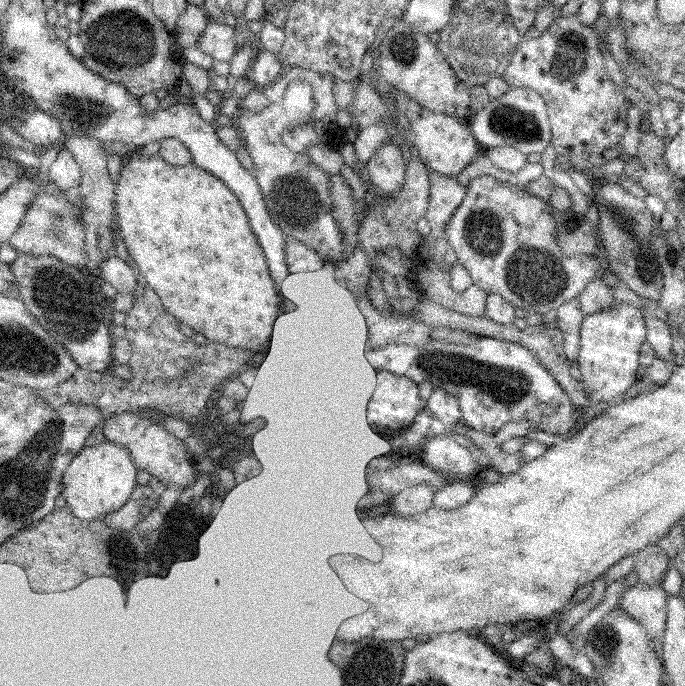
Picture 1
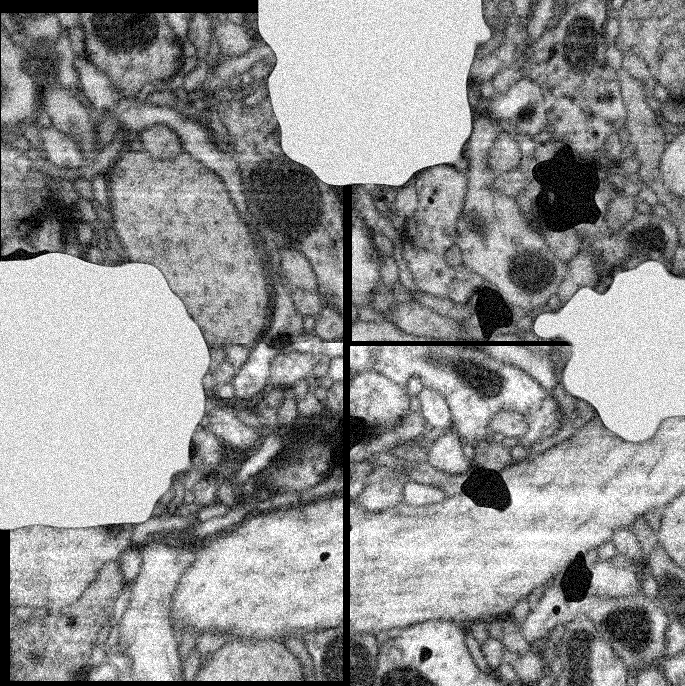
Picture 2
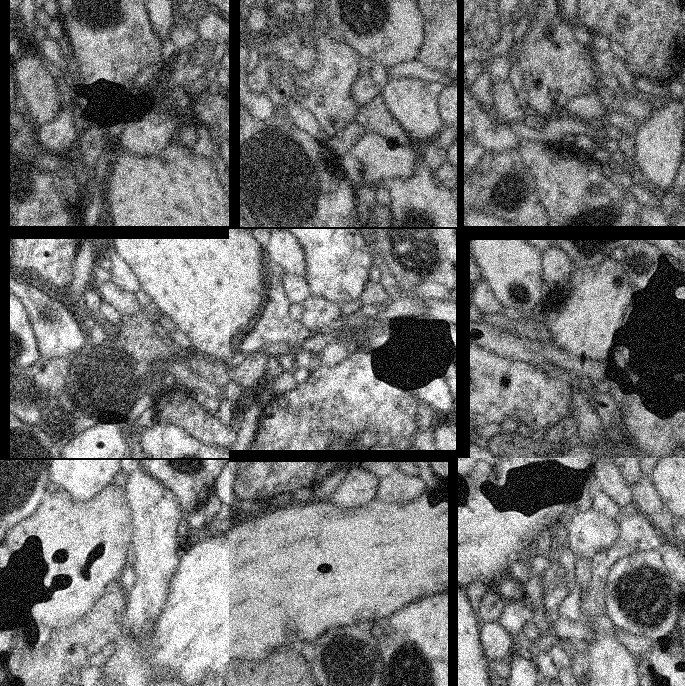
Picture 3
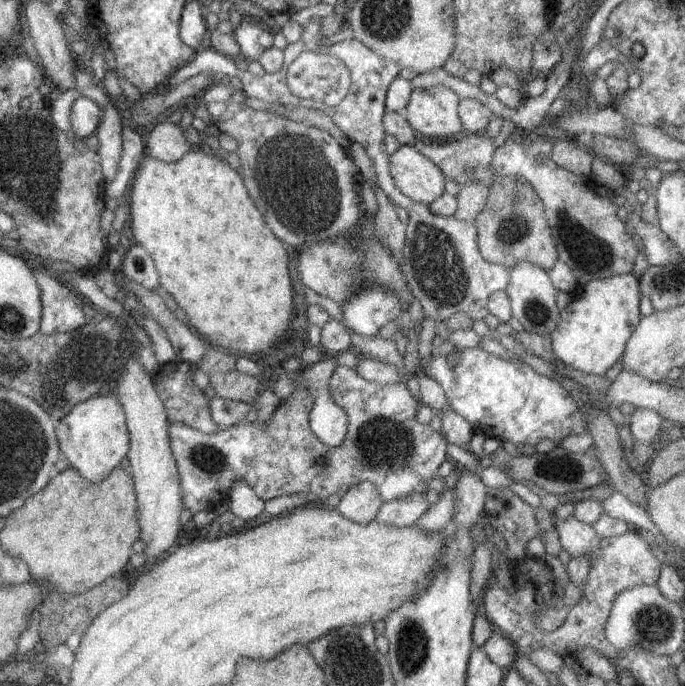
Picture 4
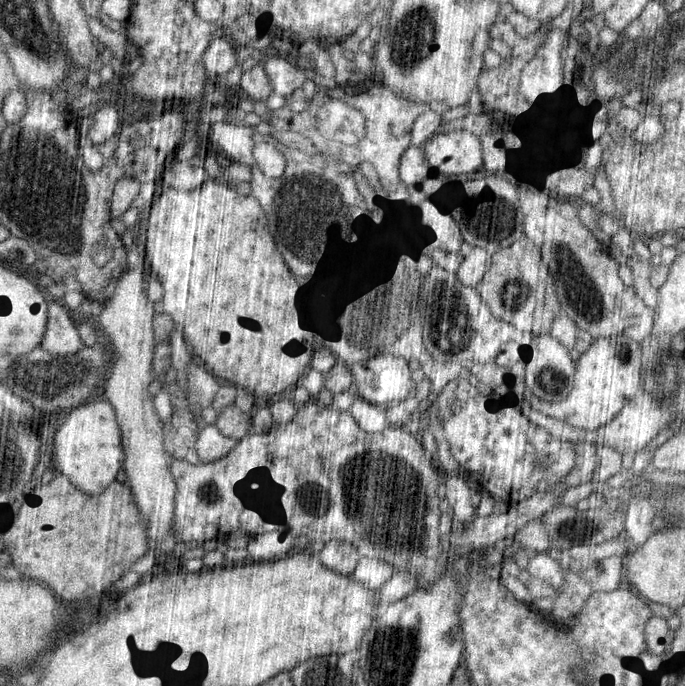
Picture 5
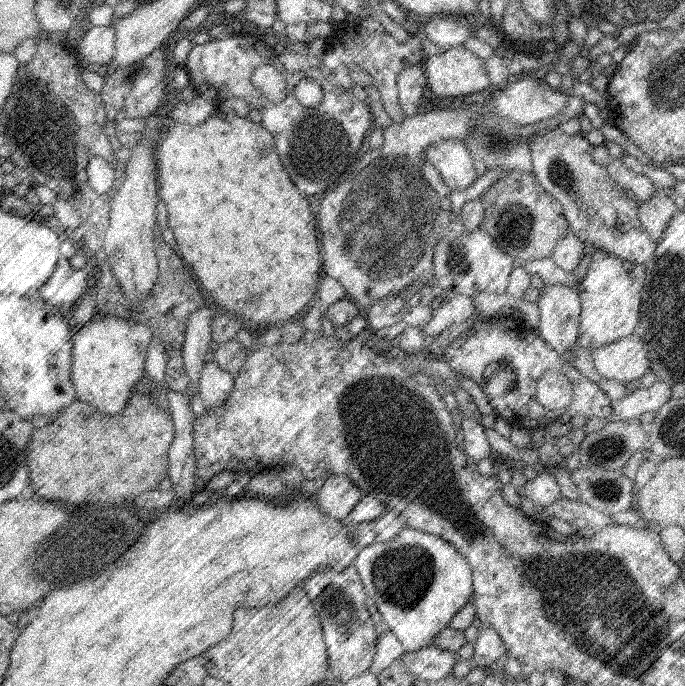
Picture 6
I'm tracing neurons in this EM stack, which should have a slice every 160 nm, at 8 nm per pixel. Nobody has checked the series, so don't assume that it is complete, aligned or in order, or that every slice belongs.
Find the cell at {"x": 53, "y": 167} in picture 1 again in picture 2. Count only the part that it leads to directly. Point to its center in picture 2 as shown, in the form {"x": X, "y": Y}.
{"x": 62, "y": 150}

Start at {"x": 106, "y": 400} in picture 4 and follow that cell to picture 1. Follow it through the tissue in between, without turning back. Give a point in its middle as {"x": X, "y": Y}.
{"x": 100, "y": 480}

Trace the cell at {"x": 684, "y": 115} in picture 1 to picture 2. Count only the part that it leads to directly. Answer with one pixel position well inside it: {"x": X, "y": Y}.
{"x": 684, "y": 163}

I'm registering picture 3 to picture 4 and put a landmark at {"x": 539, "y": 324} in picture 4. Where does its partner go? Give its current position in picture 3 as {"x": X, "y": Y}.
{"x": 536, "y": 311}

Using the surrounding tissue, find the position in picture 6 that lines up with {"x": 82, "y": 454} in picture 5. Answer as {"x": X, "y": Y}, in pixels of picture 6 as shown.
{"x": 87, "y": 381}

